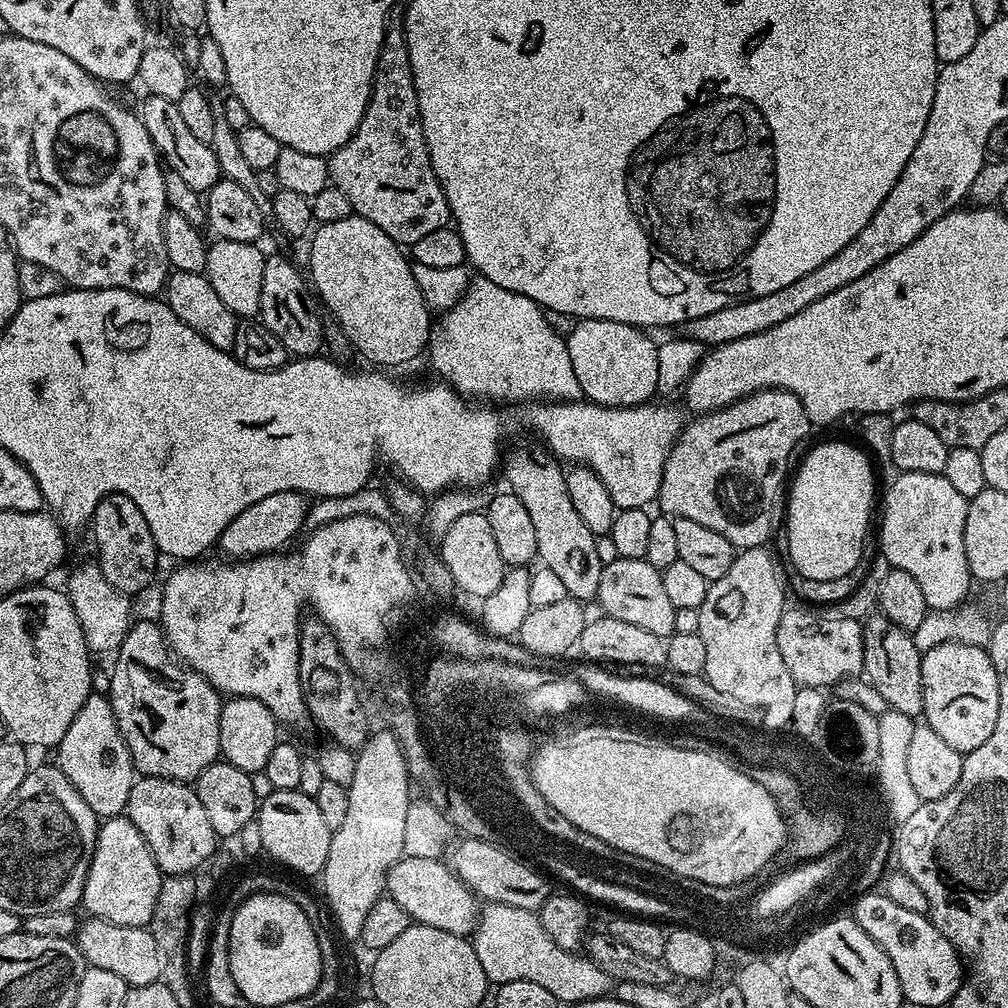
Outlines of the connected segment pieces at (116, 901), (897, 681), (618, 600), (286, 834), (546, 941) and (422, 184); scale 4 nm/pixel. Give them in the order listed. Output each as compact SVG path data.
M127 815L107 817L98 828L96 853L84 883L83 907L88 907L87 915L97 920L109 920L118 926L148 928L151 925L154 908L158 902L161 879L162 873L154 862L152 851L146 846L140 831L128 821Z
M875 614L862 624L864 636L864 670L868 683L886 698L889 709L901 711L916 718L924 711L924 699L920 693L922 668L920 666L921 649L916 649L913 633L898 626L883 614Z
M612 558L600 569L600 581L596 586L596 600L600 604L599 611L606 616L613 616L622 622L630 622L634 626L642 626L642 630L650 630L650 634L667 638L676 630L676 610L674 602L666 595L660 577L661 569L650 566L646 559L623 560Z
M297 789L272 790L269 796L259 801L258 823L262 830L262 846L267 855L272 855L284 868L301 872L304 876L319 877L330 854L333 829L326 826L318 802L314 796L302 794Z
M485 903L470 939L472 948L478 954L478 962L482 962L482 970L486 970L486 978L493 985L519 980L538 982L538 986L550 990L558 1002L564 1003L565 1000L572 1006L579 1005L582 1000L603 997L607 993L604 991L610 988L607 974L595 967L590 959L579 960L579 955L562 951L552 941L536 912L505 904Z
M399 11L388 13L388 26L384 30L380 57L376 59L376 72L372 76L372 92L368 96L368 105L352 137L337 152L331 153L330 180L335 188L346 194L355 215L374 222L378 230L386 230L386 234L390 234L390 238L401 246L410 246L418 242L418 238L449 223L446 194L432 169L424 131L420 125L420 111L408 51L404 45L404 26Z

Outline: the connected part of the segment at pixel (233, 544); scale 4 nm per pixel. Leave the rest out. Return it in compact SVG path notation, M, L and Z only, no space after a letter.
M279 492L270 494L270 498L262 498L262 502L254 502L254 506L246 506L238 518L226 526L218 541L218 548L232 555L232 558L251 558L263 554L272 554L283 549L291 536L296 536L307 522L310 500L303 492Z

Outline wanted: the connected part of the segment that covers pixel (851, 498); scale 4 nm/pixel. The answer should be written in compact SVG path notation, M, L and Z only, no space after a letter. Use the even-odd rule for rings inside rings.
M828 440L825 444L816 444L804 456L804 461L800 464L800 469L795 469L794 475L790 480L790 491L786 496L786 512L788 508L788 556L792 559L795 575L805 576L811 580L829 580L838 578L842 574L850 574L859 569L860 559L864 556L864 539L868 536L868 523L873 523L874 512L872 516L872 499L876 496L876 476L872 473L874 469L873 461L869 453L863 447L855 448L852 444L843 444L840 440Z

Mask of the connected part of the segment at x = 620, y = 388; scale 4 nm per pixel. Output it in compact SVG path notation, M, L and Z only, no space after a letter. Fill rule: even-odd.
M580 320L566 339L571 365L585 401L600 404L603 408L634 408L647 405L651 396L657 395L658 386L658 345L647 331L635 324L623 324L613 320Z

